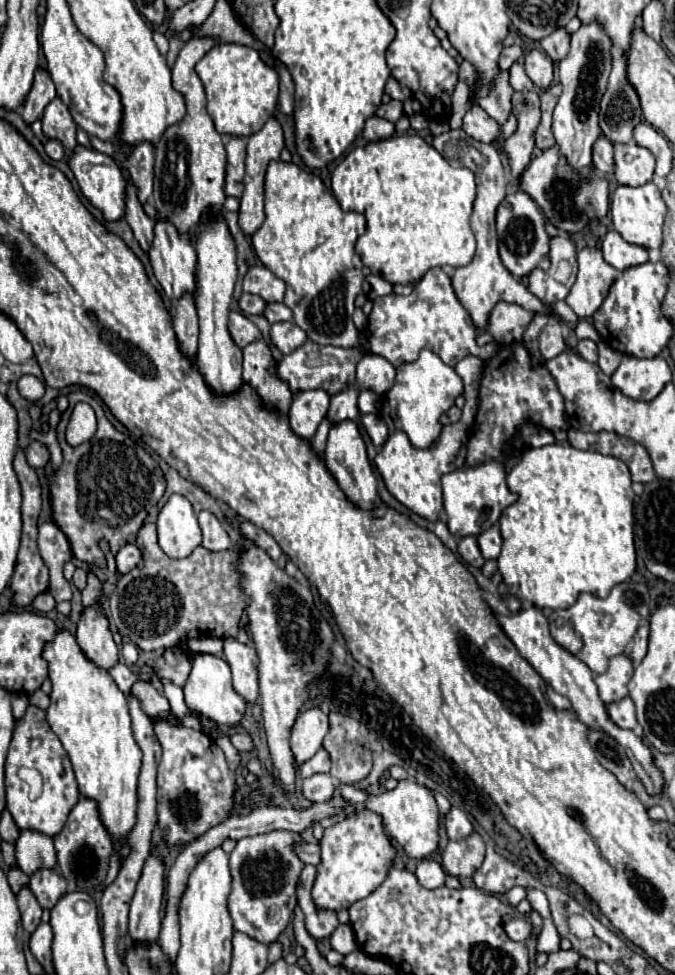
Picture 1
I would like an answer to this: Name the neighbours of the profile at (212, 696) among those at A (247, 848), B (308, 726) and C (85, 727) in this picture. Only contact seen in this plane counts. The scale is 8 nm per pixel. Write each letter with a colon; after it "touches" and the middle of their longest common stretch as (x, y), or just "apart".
A: apart
B: apart
C: apart

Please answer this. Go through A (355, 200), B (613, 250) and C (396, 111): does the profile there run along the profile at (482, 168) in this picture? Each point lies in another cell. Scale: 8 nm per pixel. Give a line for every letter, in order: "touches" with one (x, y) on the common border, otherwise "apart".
A: touches (472, 203)
B: apart
C: apart

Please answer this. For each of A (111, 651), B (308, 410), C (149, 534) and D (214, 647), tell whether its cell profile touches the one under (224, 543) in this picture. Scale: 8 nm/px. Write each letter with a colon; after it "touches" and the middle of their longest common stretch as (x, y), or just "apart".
A: apart
B: apart
C: touches (216, 550)
D: apart

